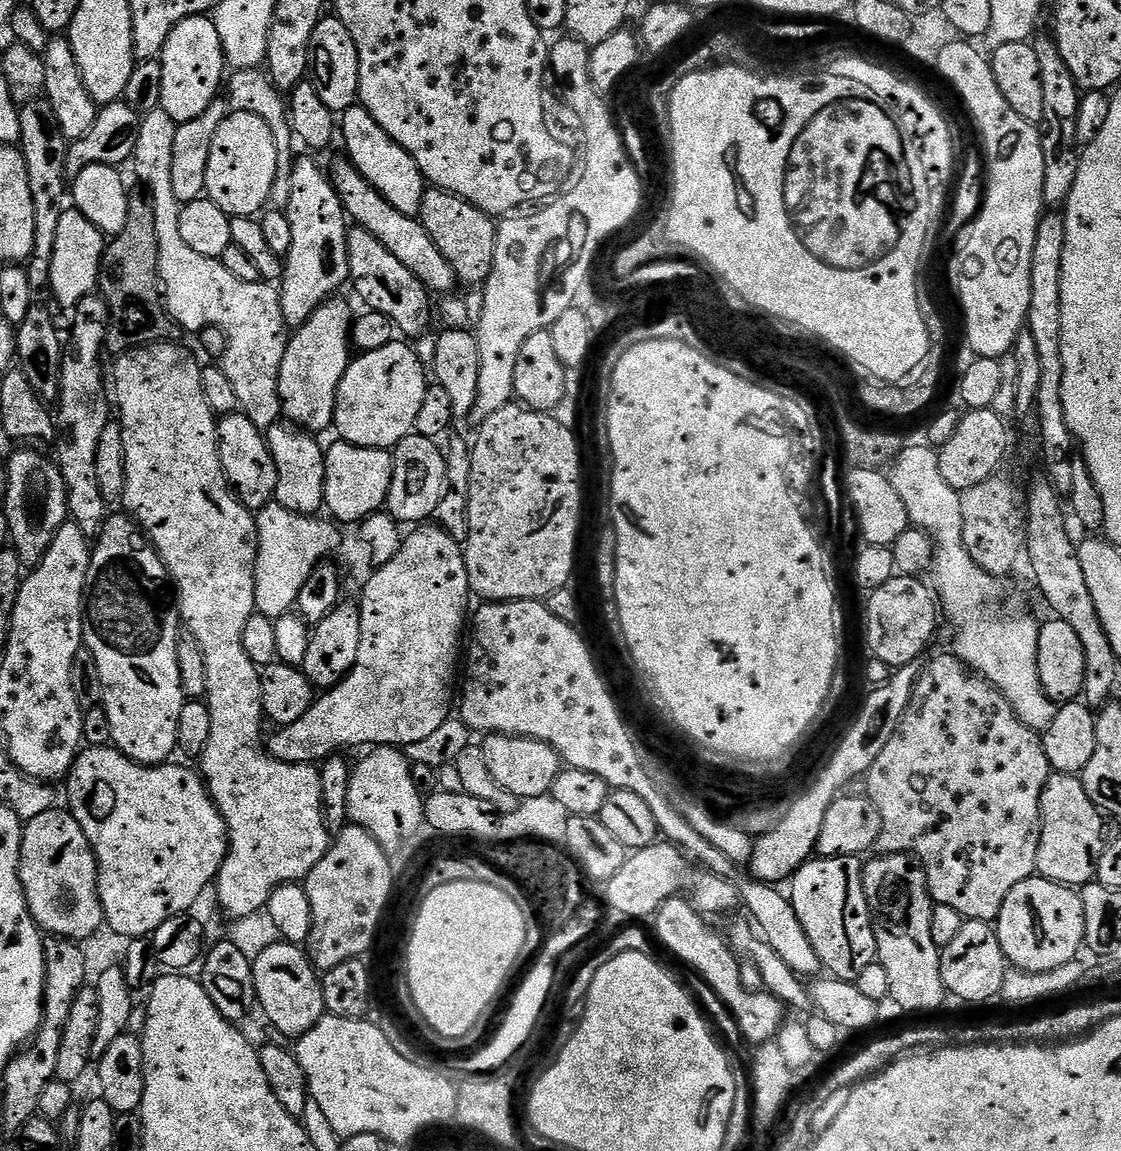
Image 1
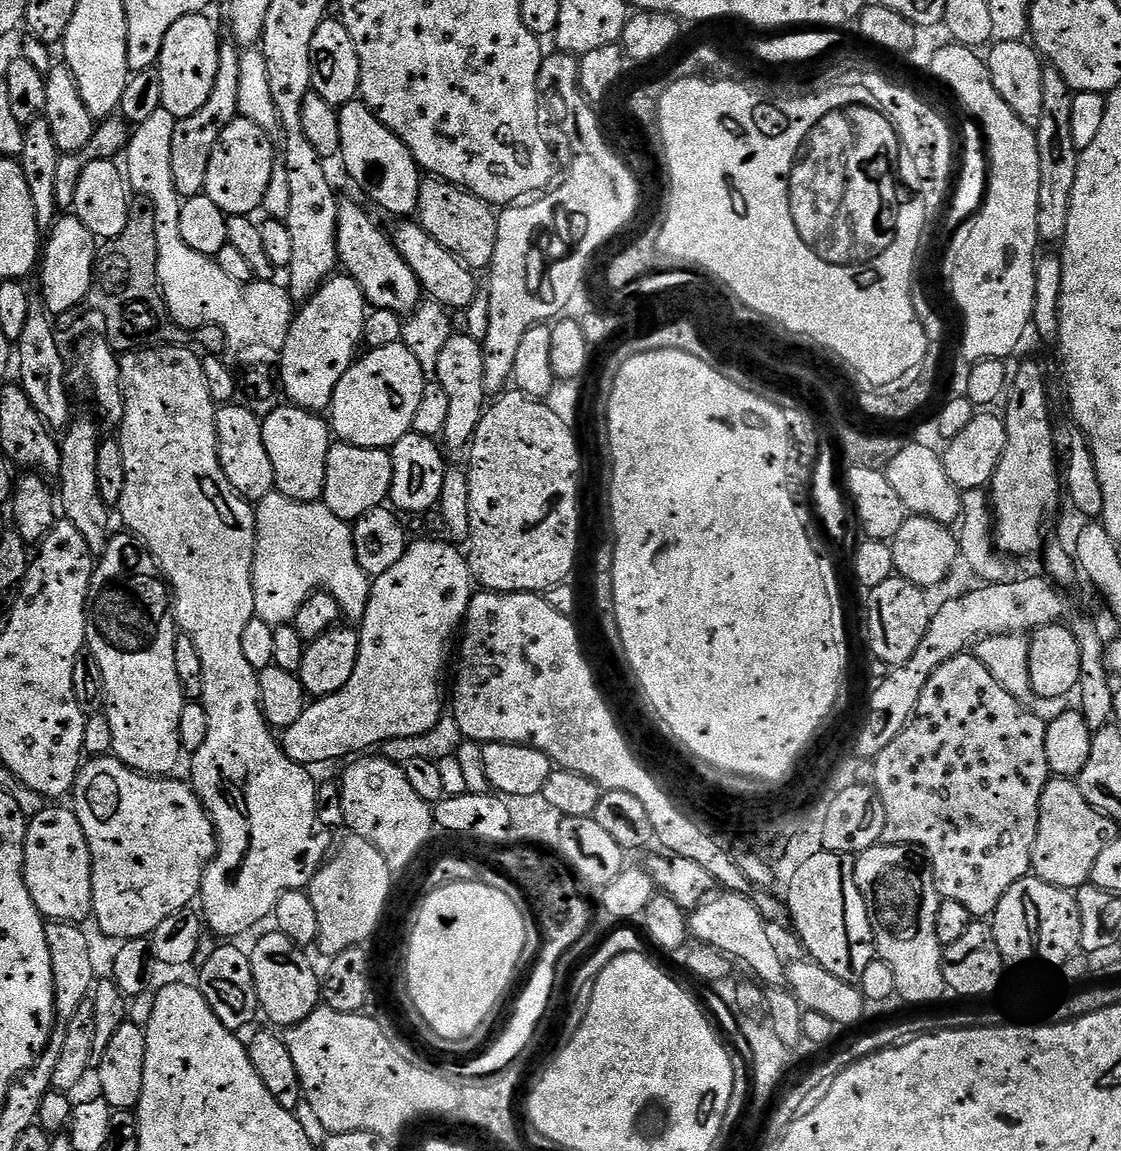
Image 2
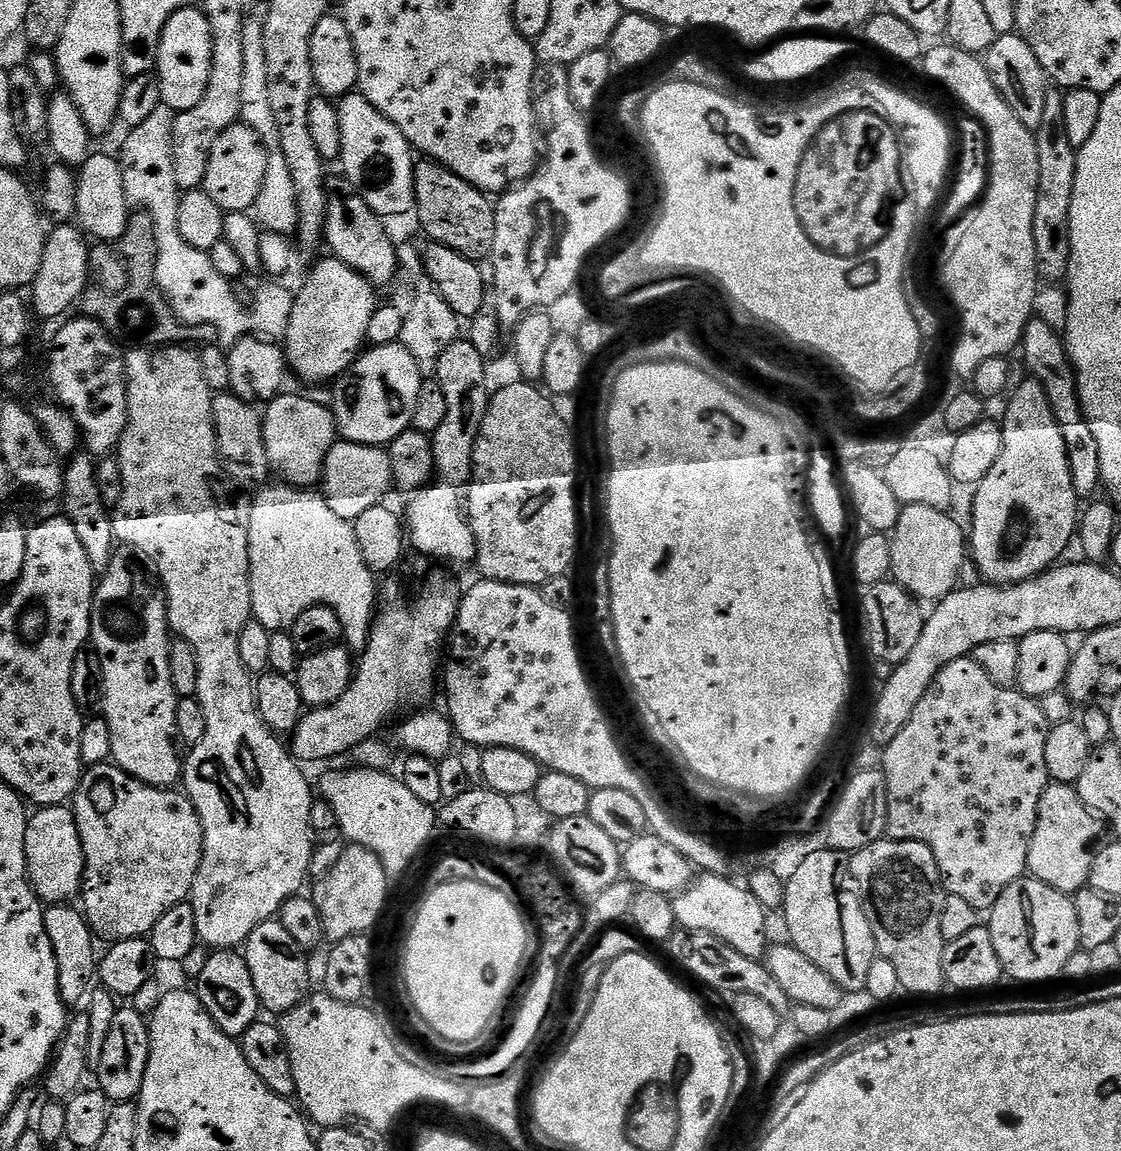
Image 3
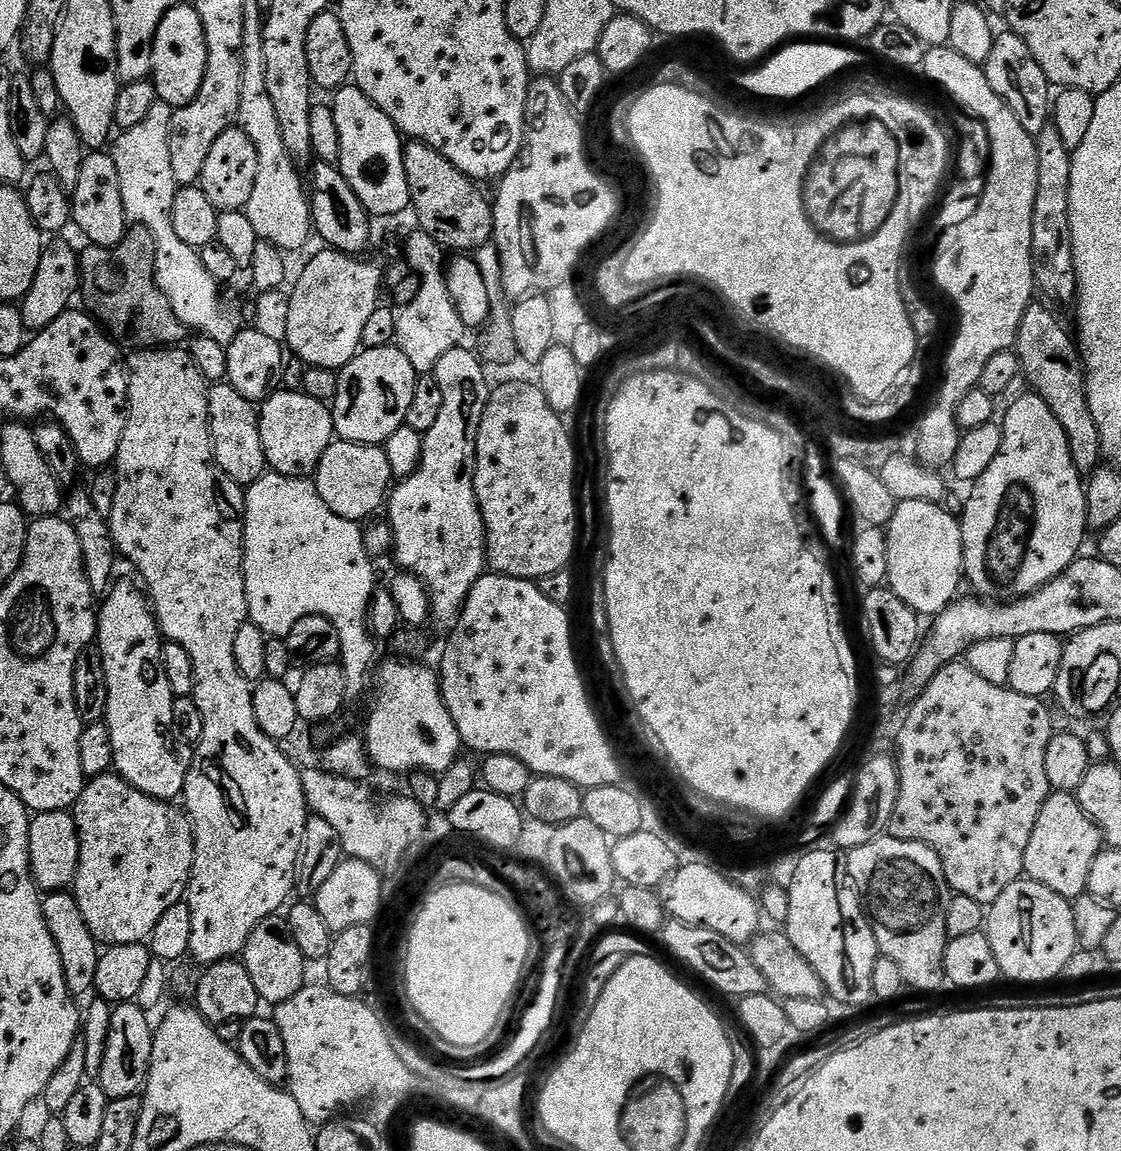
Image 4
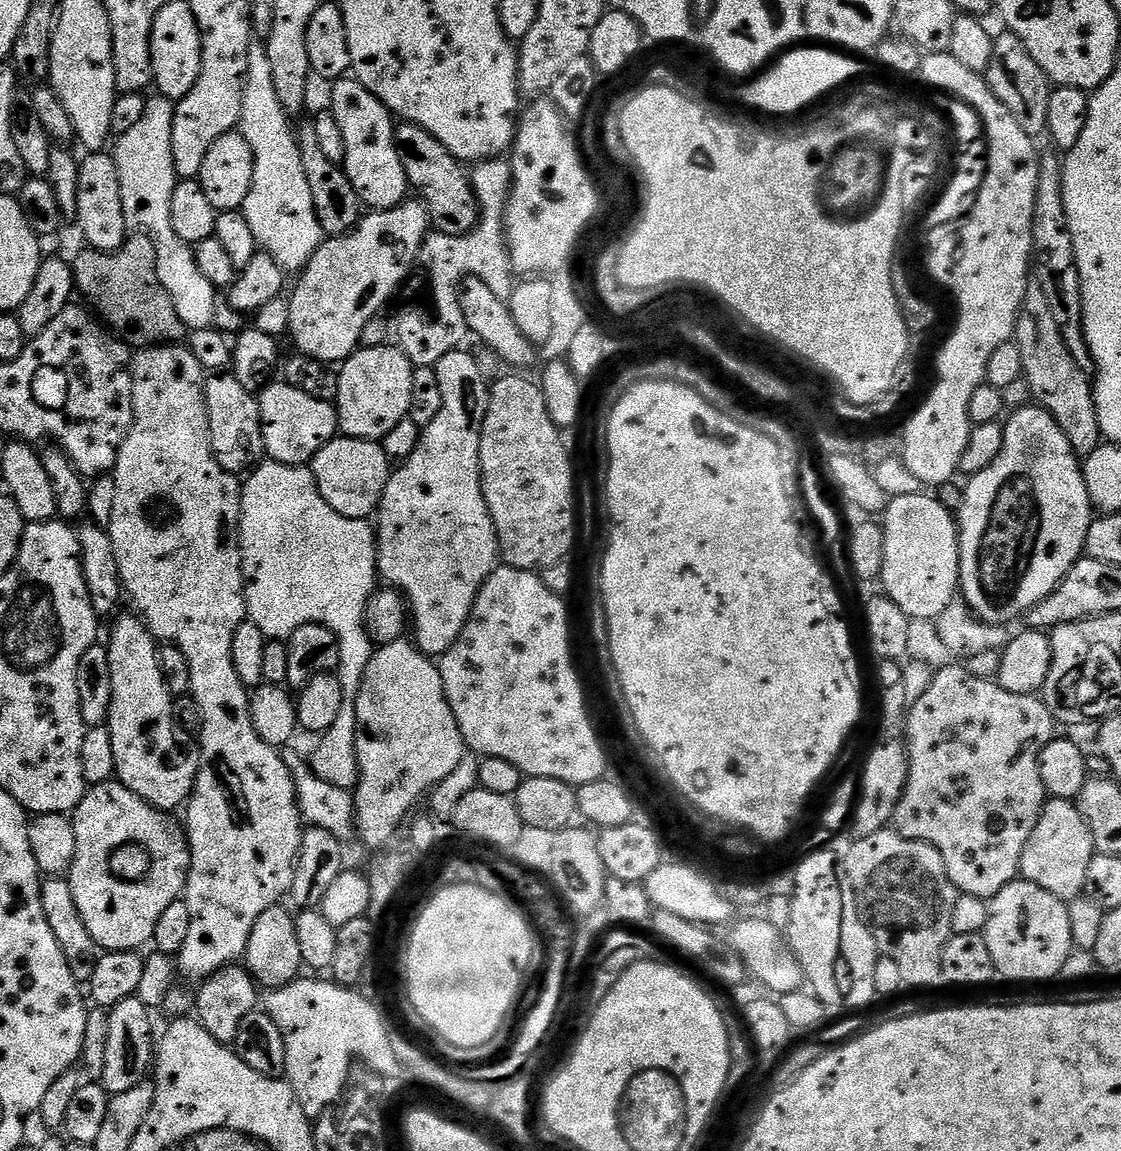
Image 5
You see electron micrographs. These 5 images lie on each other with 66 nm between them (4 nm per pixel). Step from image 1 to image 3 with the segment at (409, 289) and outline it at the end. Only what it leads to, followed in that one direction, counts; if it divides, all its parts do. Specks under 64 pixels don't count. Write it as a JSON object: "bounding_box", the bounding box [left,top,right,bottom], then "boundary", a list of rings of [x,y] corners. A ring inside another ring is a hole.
{"bounding_box":[323,179,400,286],"boundary":[[[329,179],[326,184],[328,190],[328,209],[324,223],[323,239],[328,240],[328,248],[335,259],[341,260],[358,274],[362,274],[373,286],[388,284],[395,278],[400,268],[400,260],[396,257],[397,245],[392,244],[388,232],[384,229],[385,221],[377,216],[366,202],[354,190],[348,180]]]}

